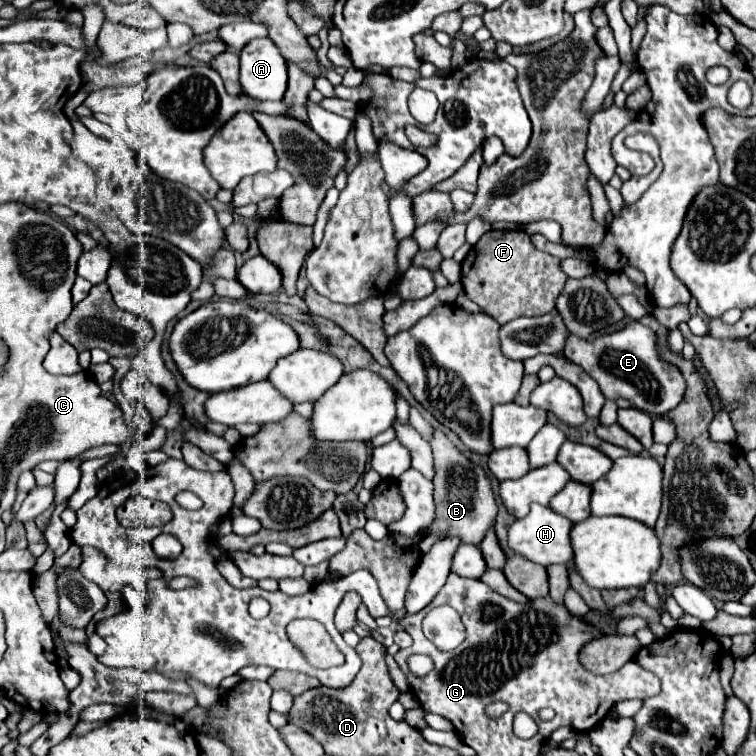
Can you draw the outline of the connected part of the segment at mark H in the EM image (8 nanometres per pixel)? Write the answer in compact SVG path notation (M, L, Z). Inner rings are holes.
M532 503L530 513L524 519L518 519L510 525L508 529L508 547L518 553L524 555L526 559L538 563L538 565L554 565L554 563L568 563L572 561L572 547L570 547L570 527L572 523L568 519L564 519L562 515L556 515L550 507L542 507Z

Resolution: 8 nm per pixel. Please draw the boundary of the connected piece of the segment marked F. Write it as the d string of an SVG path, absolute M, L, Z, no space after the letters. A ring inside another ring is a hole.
M488 231L471 248L461 267L464 293L498 323L552 313L554 301L568 279L560 271L558 259L538 251L524 231Z

